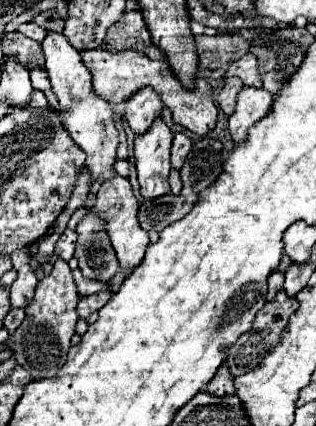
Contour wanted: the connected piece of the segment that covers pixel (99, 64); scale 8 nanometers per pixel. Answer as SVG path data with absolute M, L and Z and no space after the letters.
M92 49L82 53L82 61L92 73L92 85L94 91L106 99L106 101L124 101L138 89L150 85L162 99L162 103L172 111L174 123L190 129L196 135L206 135L216 127L218 121L218 107L212 99L212 85L206 79L196 77L194 87L186 89L182 81L174 75L166 59L150 59L144 53L138 51L126 51L126 53L108 53L106 49Z

